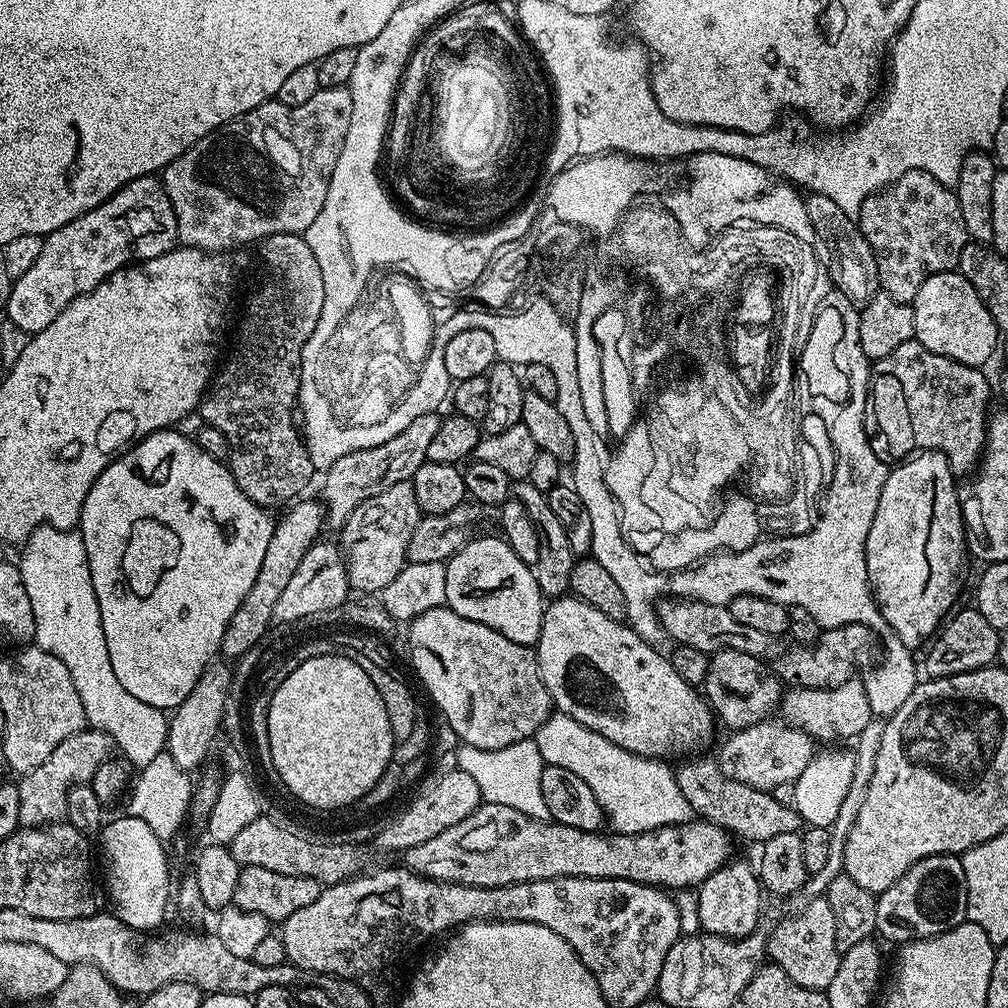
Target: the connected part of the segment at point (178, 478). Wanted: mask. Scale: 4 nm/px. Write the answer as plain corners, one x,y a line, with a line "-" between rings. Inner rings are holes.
165,430
145,436
143,440
133,443
131,447
120,453
116,460
90,486
90,494
86,494
86,502
80,511
78,531
86,546
86,562
90,562
90,578
94,578
94,594
98,594
98,610
102,614
102,634
106,634
106,650
110,654
110,666
118,682
129,694
134,694
146,706
154,706
165,710
175,710
183,702
190,690
198,686
198,678
217,659
220,643
226,634
226,626
230,626
230,618
234,618
234,610
242,606
242,598
250,594
250,586
254,586
254,578
258,578
258,570
262,567
262,557
266,554
266,546
270,546
274,520
269,509
255,504
234,482
234,474
227,463
202,450
191,435
183,436
180,430

